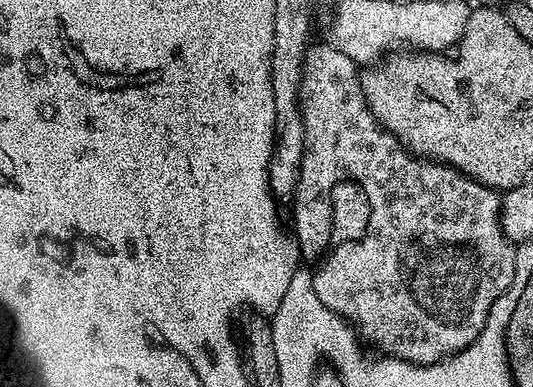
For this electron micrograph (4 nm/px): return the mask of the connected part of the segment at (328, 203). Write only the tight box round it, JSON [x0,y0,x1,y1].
[292,44,517,365]

